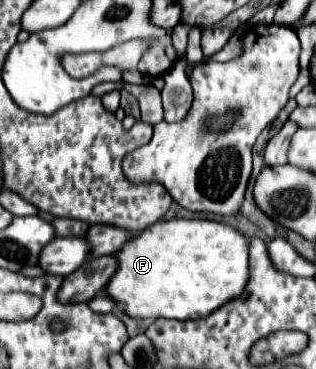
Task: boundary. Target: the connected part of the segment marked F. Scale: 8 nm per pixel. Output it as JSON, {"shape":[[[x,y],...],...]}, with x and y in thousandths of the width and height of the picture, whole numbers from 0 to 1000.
{"shape":[[[541,593],[497,599],[415,648],[377,686],[377,734],[339,772],[339,799],[396,827],[408,859],[522,859],[522,864],[642,864],[680,837],[763,805],[788,762],[788,648],[731,610],[655,593]]]}

